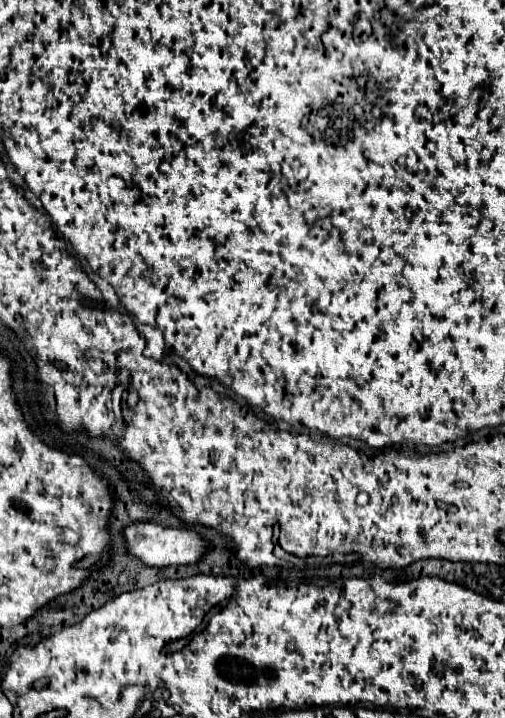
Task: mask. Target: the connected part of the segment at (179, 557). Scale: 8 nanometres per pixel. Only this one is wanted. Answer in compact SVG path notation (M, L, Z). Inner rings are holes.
M144 521L130 523L122 531L122 535L124 535L124 541L126 541L126 551L132 557L136 557L138 561L142 561L144 565L150 565L150 567L168 567L168 565L196 563L206 551L206 543L194 531L160 527L156 523L144 523Z

